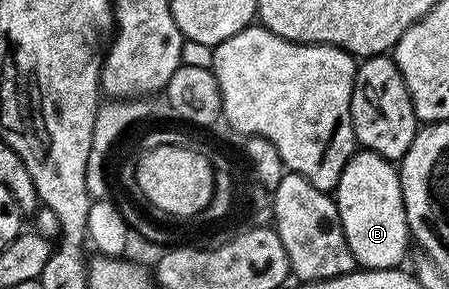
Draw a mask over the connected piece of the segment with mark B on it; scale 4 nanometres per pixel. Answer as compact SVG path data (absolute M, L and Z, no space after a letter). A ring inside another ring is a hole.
M367 151L353 153L342 171L342 179L338 179L334 200L338 207L338 215L342 219L342 231L346 235L346 243L354 255L357 266L365 269L395 269L405 264L403 261L408 253L408 245L410 246L410 234L404 210L400 175L393 162L379 157L376 153Z

